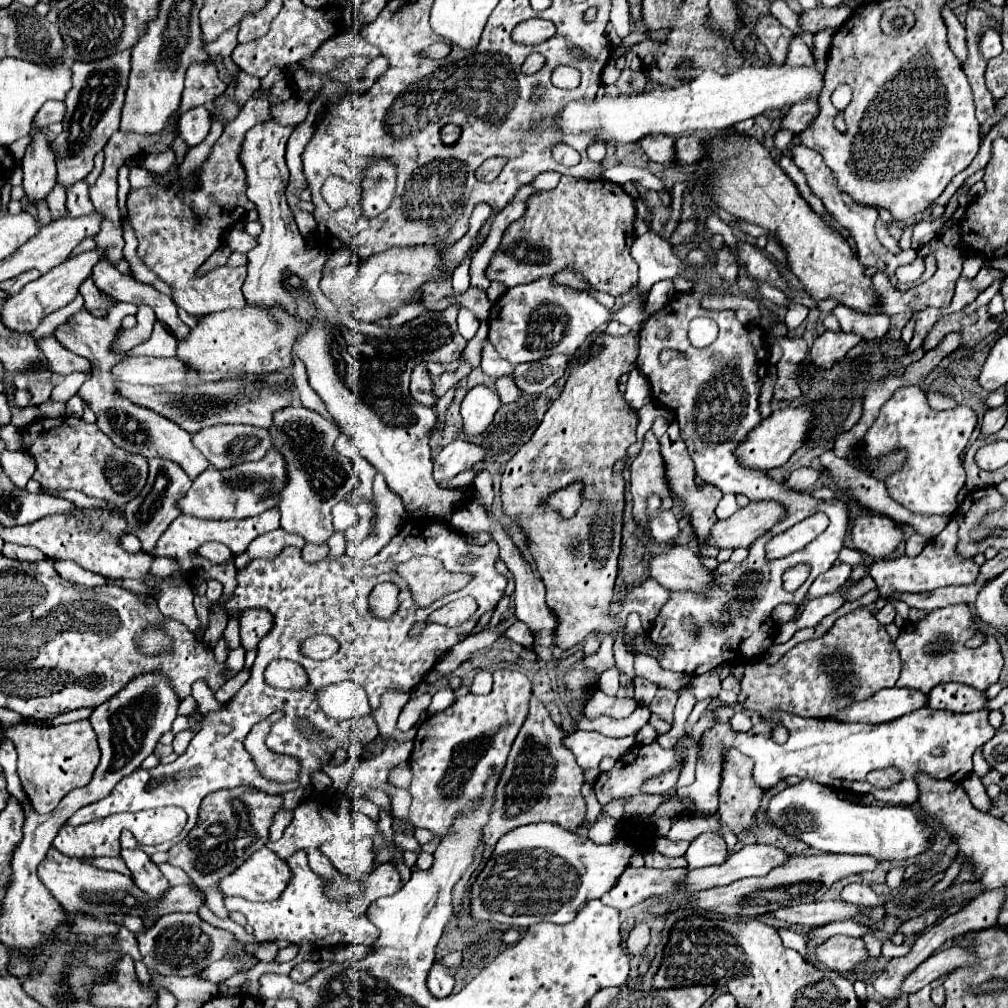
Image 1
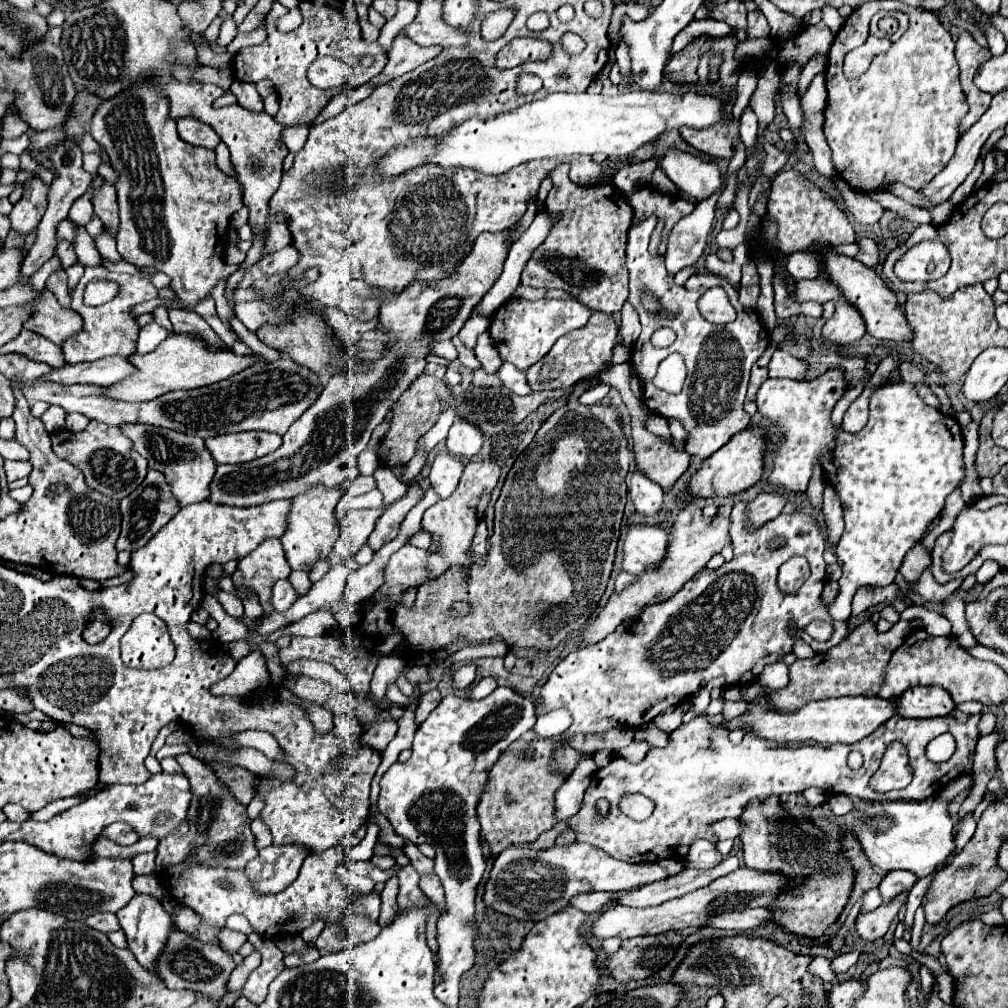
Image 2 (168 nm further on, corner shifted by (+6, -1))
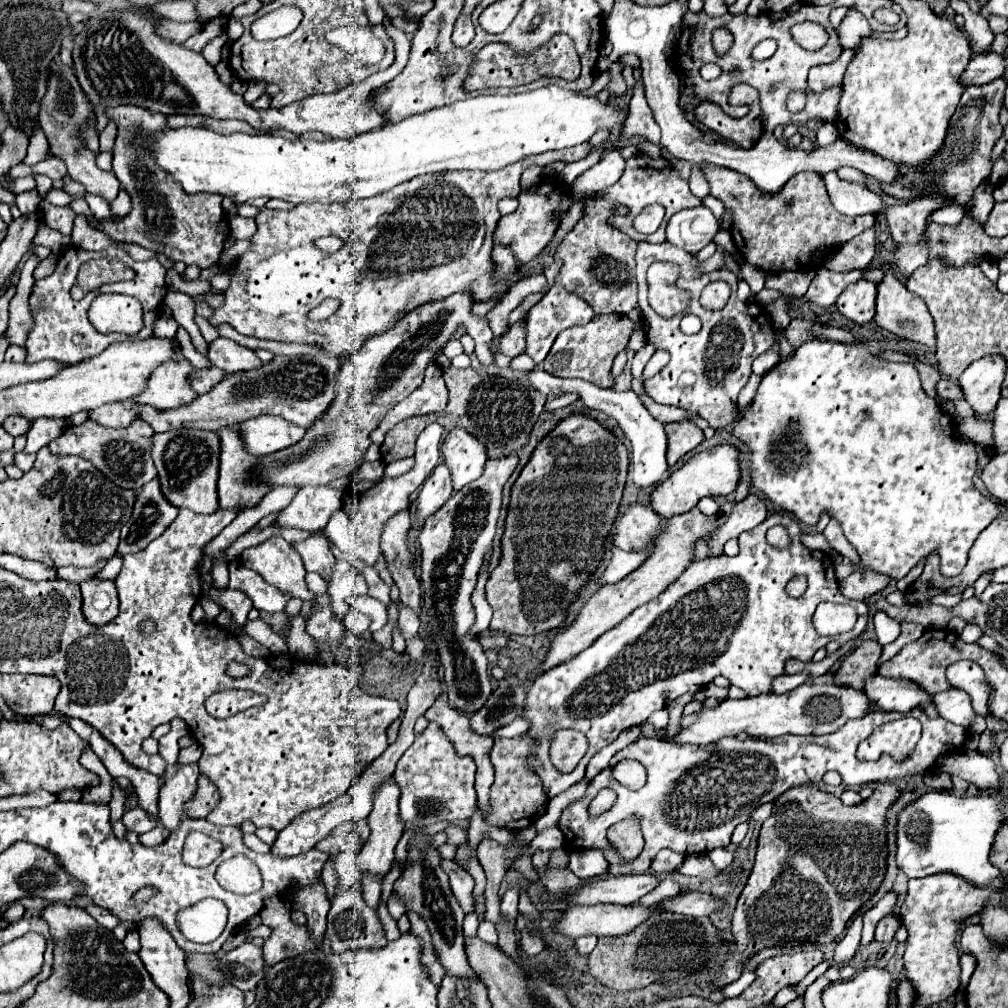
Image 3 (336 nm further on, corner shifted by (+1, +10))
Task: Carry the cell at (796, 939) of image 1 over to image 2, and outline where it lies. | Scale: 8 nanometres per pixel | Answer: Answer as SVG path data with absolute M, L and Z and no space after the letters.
M813 957L809 963L809 973L817 975L819 979L823 979L825 983L831 983L837 979L837 975L831 971L831 961L823 959L823 957Z

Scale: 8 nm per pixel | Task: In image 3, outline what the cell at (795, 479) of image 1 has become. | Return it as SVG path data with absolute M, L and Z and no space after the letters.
M748 494L742 502L734 504L730 516L726 518L726 522L722 522L712 536L708 538L708 548L710 548L710 556L722 556L724 554L724 544L730 538L738 538L742 532L756 528L758 524L762 524L762 520L766 520L768 512L766 512L766 504L760 500L760 496L756 494Z

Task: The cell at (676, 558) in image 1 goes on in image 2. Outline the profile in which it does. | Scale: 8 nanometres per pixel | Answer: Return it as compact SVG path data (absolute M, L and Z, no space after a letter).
M631 525L625 537L623 571L631 575L643 575L647 567L655 567L663 555L667 555L669 535L655 525Z

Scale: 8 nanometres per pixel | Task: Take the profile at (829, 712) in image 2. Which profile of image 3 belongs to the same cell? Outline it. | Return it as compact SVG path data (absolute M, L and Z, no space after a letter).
M806 682L786 694L762 694L756 698L724 700L716 708L704 708L700 716L688 728L682 728L674 738L670 738L668 732L662 732L660 740L674 744L712 744L724 736L738 736L740 732L756 738L776 738L784 734L830 734L844 726L848 720L860 718L868 712L870 700L862 690L848 686L818 686Z

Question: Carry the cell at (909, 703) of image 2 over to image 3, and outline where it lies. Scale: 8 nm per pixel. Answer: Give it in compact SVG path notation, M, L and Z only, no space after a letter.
M880 674L868 678L868 684L864 684L864 692L868 692L872 704L886 712L910 712L916 706L932 702L930 694L918 684L908 680L882 678Z

